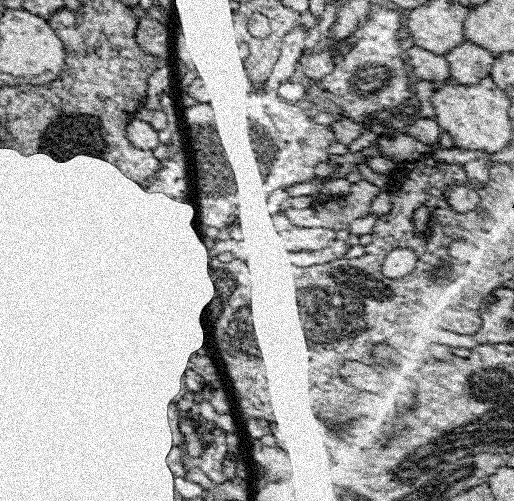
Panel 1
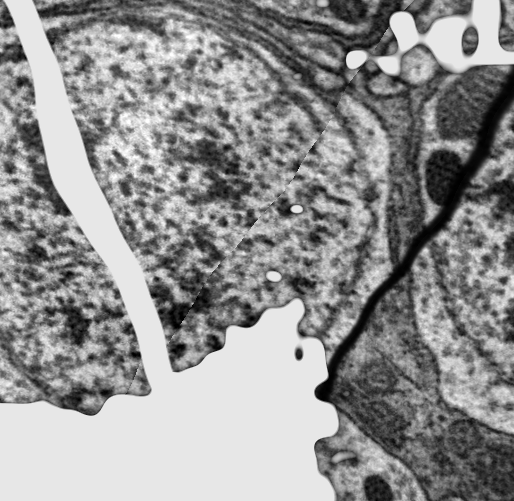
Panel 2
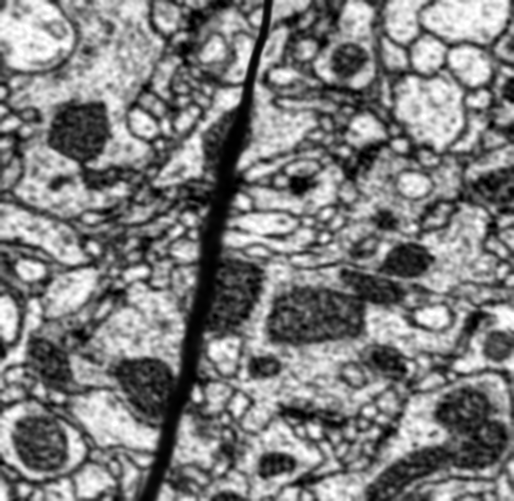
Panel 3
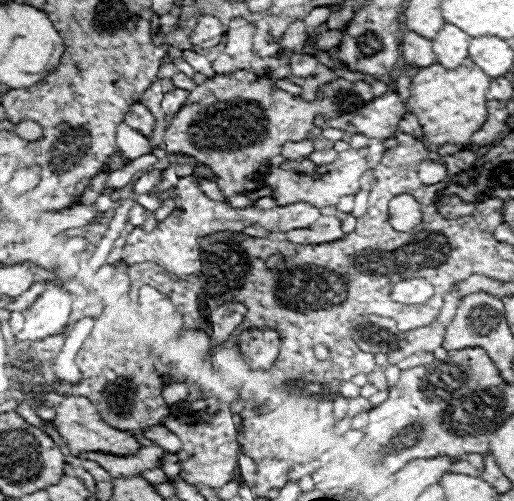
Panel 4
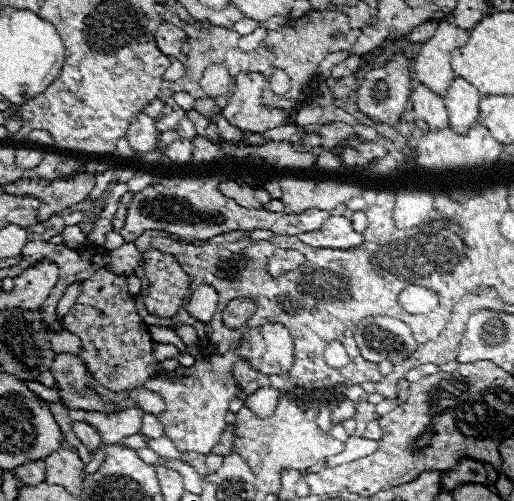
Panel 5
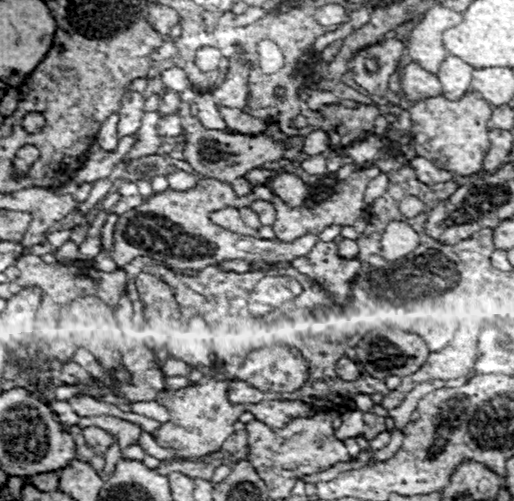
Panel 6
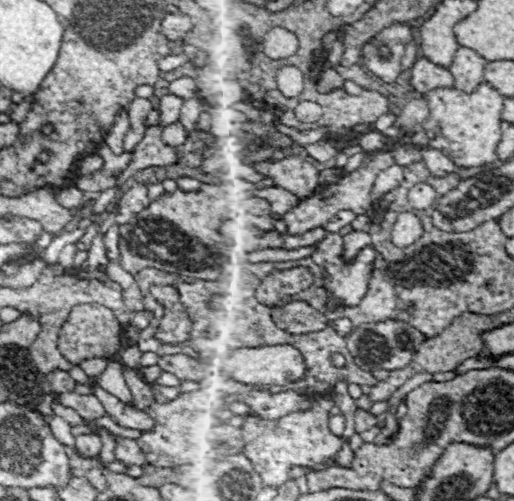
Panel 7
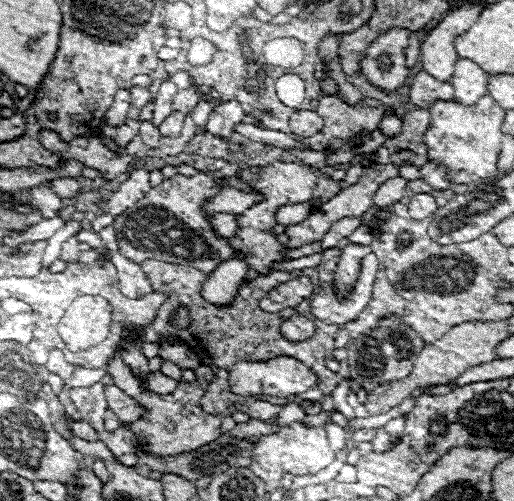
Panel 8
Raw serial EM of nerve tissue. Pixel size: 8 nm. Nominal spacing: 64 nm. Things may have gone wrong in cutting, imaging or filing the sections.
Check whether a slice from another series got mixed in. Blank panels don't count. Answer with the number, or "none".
2

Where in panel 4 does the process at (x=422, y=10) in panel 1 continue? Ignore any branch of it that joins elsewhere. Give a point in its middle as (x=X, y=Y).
(x=424, y=16)

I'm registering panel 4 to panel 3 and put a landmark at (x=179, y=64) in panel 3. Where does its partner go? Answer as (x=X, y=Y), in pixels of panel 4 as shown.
(x=170, y=47)

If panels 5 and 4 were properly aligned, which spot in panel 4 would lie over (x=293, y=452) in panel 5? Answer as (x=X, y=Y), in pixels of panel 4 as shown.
(x=297, y=448)

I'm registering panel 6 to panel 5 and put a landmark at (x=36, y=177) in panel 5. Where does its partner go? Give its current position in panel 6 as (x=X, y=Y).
(x=26, y=192)

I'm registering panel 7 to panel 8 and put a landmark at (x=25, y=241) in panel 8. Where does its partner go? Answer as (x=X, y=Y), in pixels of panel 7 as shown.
(x=24, y=251)

